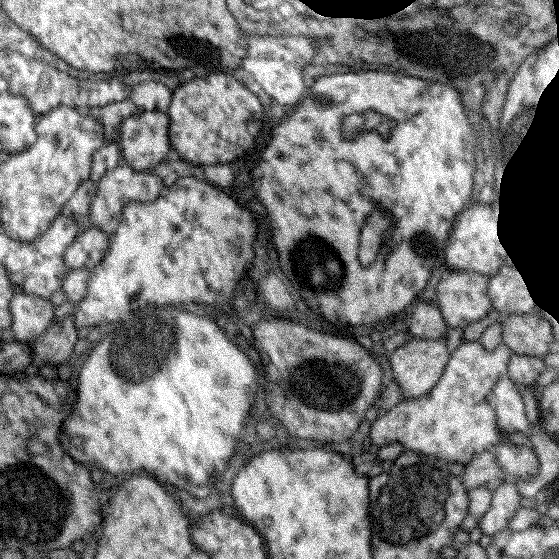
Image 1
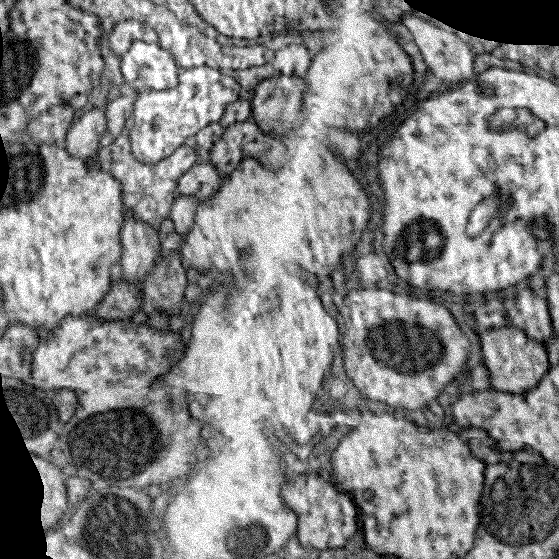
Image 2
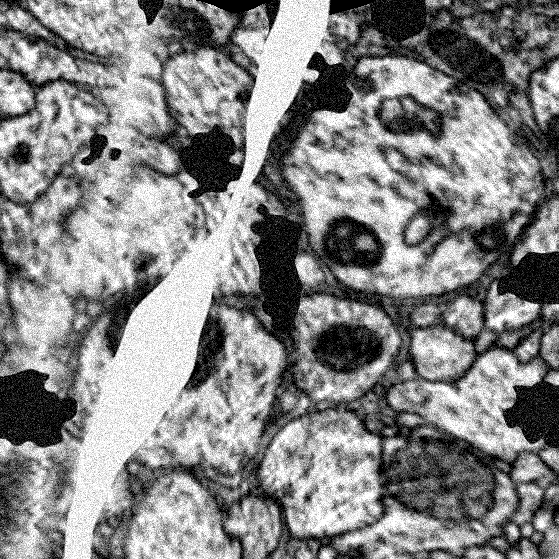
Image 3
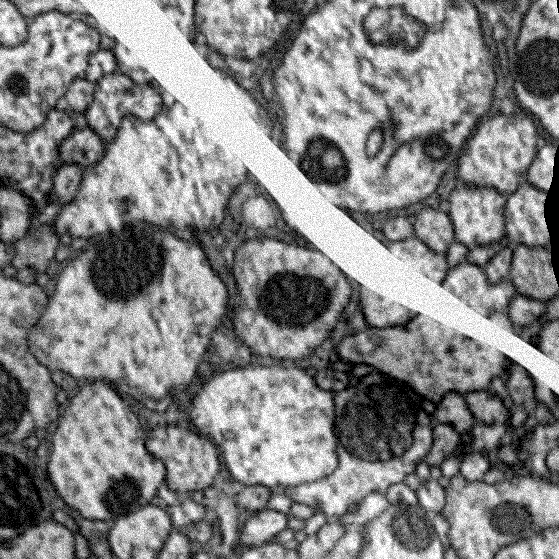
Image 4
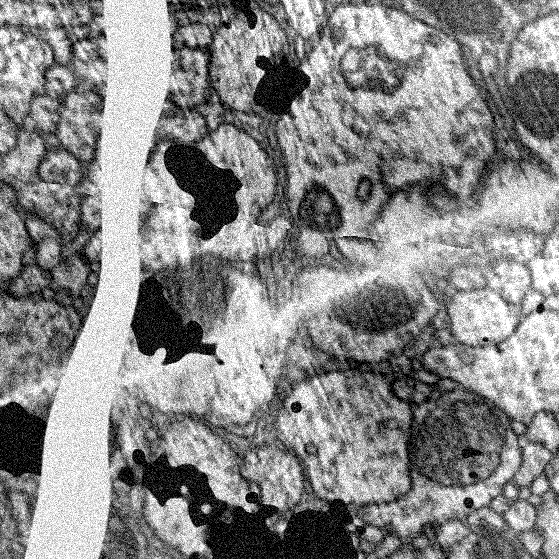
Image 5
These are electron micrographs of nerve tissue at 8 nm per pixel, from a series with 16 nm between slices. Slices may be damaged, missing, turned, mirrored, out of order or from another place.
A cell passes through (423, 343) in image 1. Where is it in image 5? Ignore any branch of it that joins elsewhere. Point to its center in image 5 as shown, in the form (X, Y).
(482, 320)

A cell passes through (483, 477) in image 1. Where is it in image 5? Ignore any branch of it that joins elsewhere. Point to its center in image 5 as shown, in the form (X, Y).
(544, 429)

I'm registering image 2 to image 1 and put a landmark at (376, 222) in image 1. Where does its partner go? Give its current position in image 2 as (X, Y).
(493, 200)

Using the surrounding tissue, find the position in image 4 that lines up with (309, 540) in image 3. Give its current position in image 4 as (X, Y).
(258, 486)

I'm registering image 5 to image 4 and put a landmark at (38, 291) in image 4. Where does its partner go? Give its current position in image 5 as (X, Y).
(74, 312)

